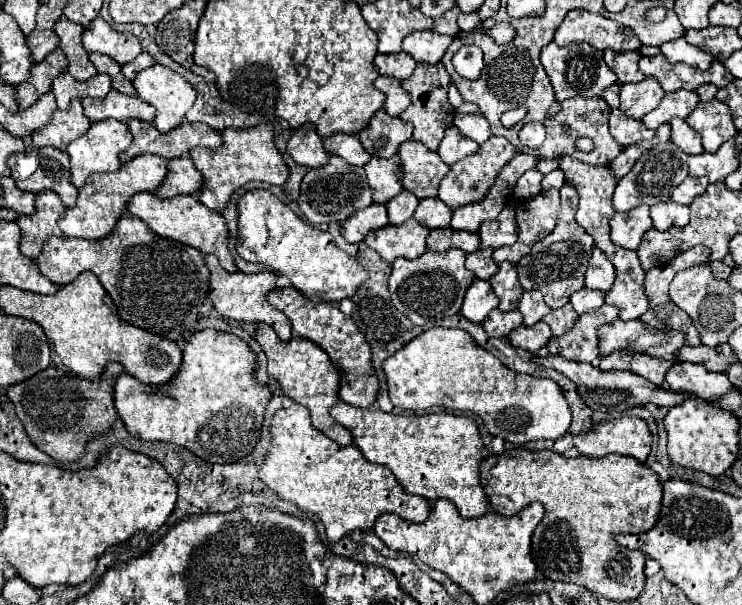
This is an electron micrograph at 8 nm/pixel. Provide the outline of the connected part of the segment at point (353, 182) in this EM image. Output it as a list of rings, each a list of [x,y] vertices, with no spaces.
[[[332,154],[324,168],[314,168],[304,176],[298,204],[304,216],[308,218],[308,222],[316,222],[316,224],[318,222],[342,222],[354,210],[360,210],[372,204],[372,190],[366,182],[364,168],[352,166]]]

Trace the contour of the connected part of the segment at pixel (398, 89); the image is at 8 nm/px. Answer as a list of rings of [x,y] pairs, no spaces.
[[[378,76],[374,86],[378,90],[382,90],[386,94],[386,102],[384,108],[390,116],[400,116],[408,106],[410,106],[410,94],[406,94],[406,90],[402,88],[398,78],[390,78],[390,76]]]

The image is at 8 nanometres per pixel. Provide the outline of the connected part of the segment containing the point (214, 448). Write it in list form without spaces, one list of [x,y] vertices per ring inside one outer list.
[[[206,328],[186,342],[180,372],[170,384],[154,388],[126,372],[118,376],[114,386],[116,410],[126,430],[136,438],[184,446],[212,464],[238,462],[252,452],[270,416],[282,408],[284,400],[278,384],[266,386],[256,380],[256,368],[258,356],[244,340],[230,332]]]

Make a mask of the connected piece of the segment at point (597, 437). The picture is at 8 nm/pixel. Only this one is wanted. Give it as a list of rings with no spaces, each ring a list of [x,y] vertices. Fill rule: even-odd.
[[[616,418],[616,420],[608,420],[608,422],[598,424],[590,432],[576,434],[574,436],[574,446],[584,456],[598,458],[598,456],[606,456],[606,454],[616,452],[616,454],[626,454],[626,456],[632,456],[640,462],[646,462],[646,458],[650,454],[650,448],[652,448],[652,434],[650,434],[648,424],[642,418]]]

